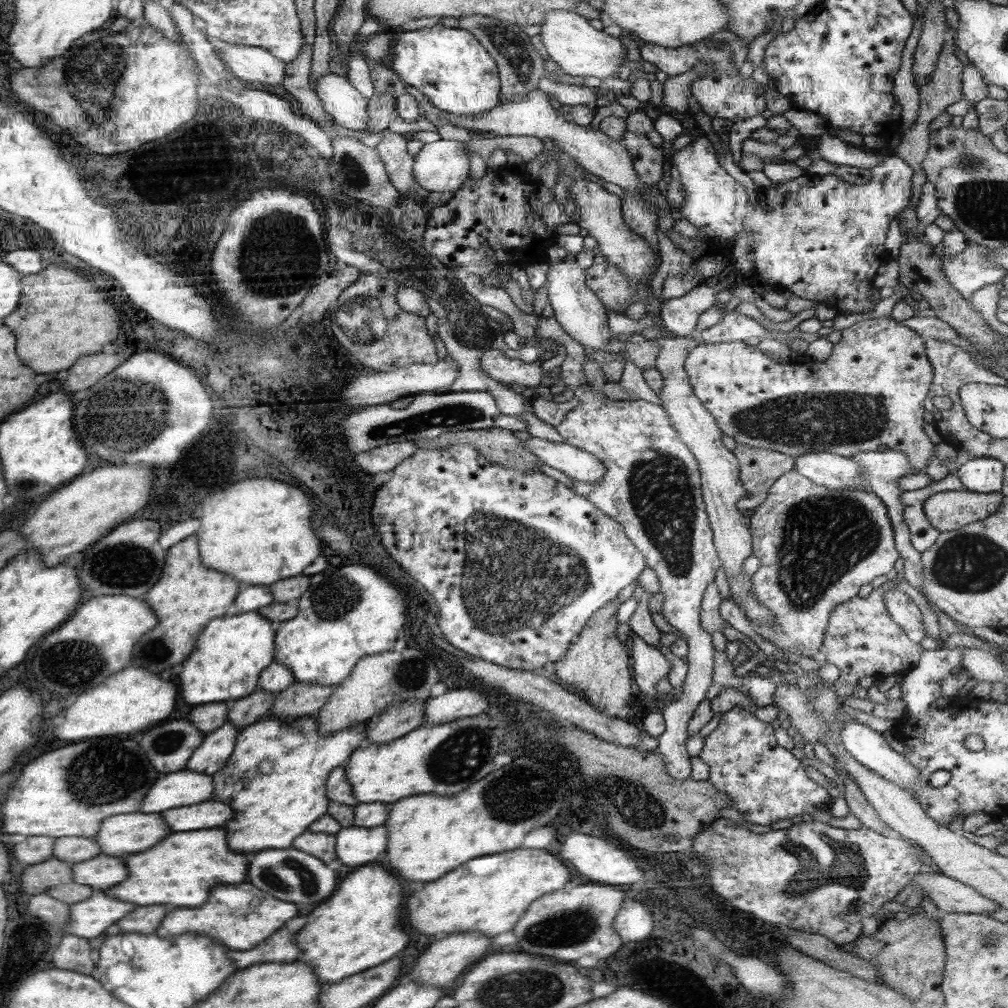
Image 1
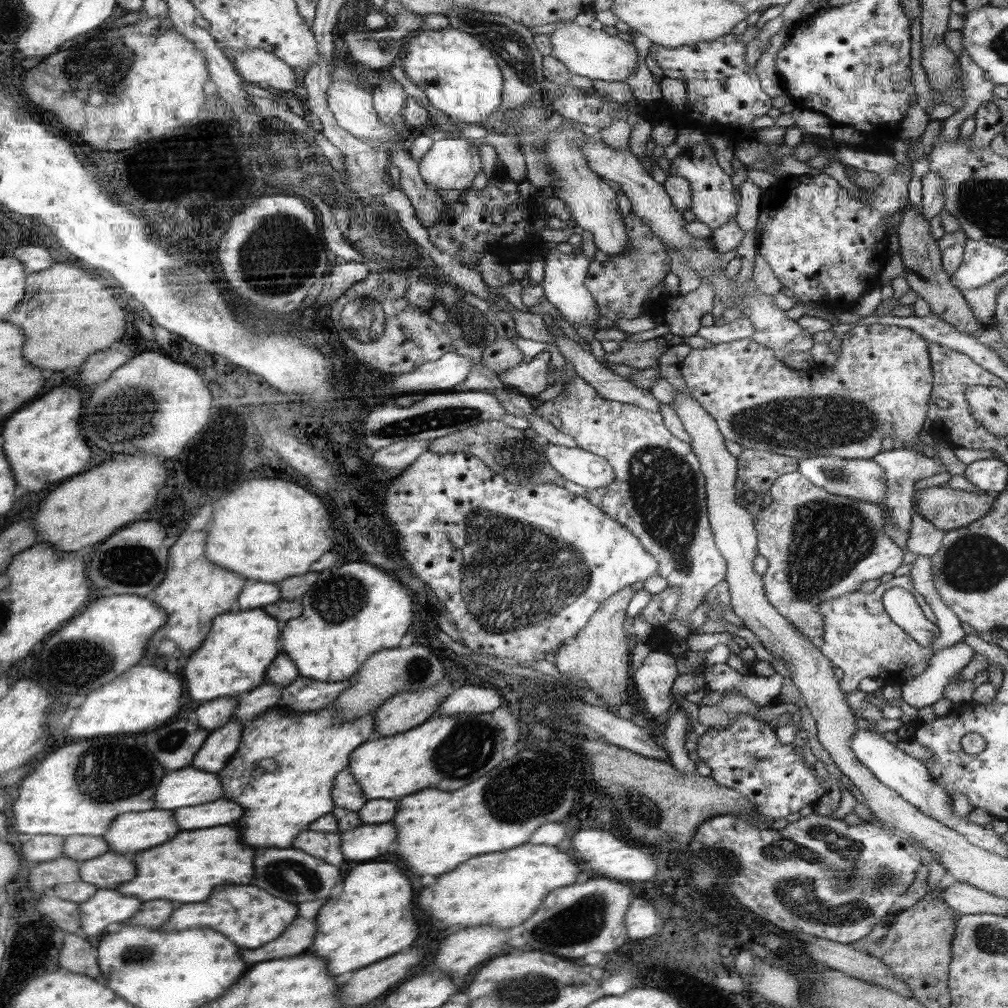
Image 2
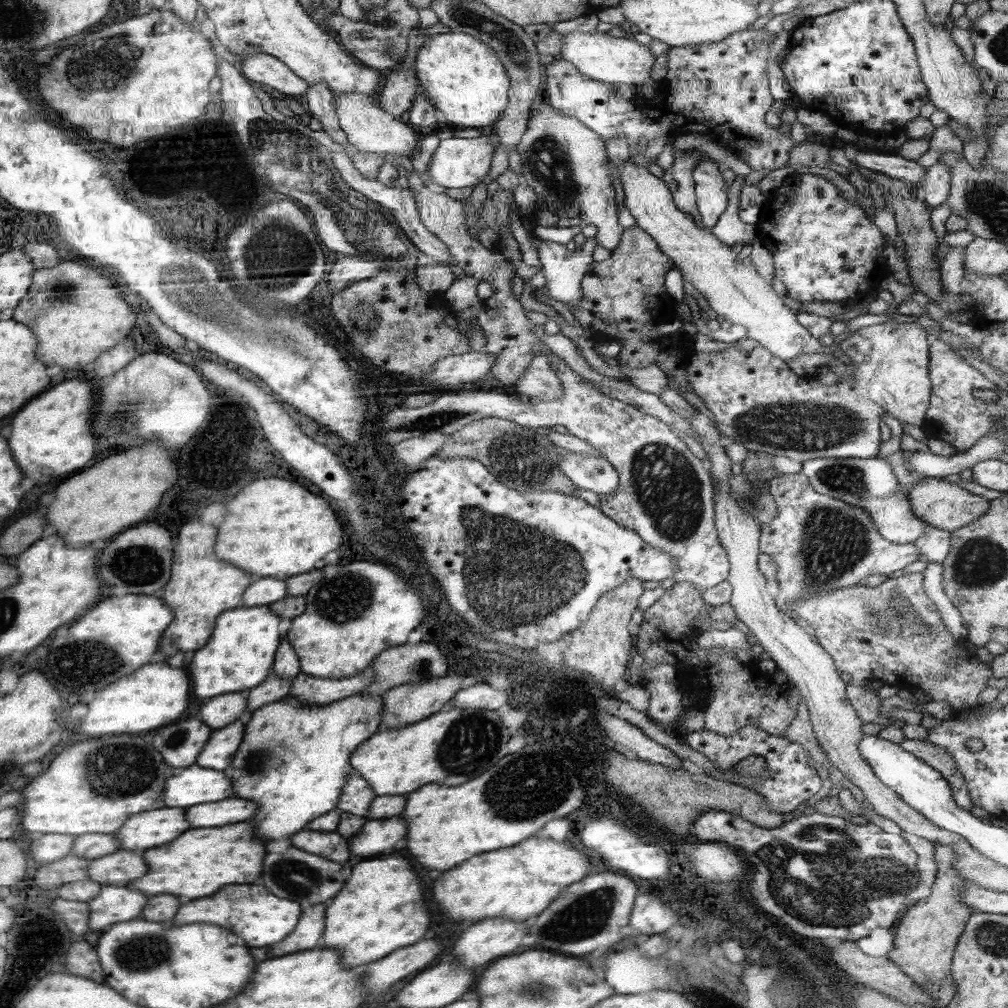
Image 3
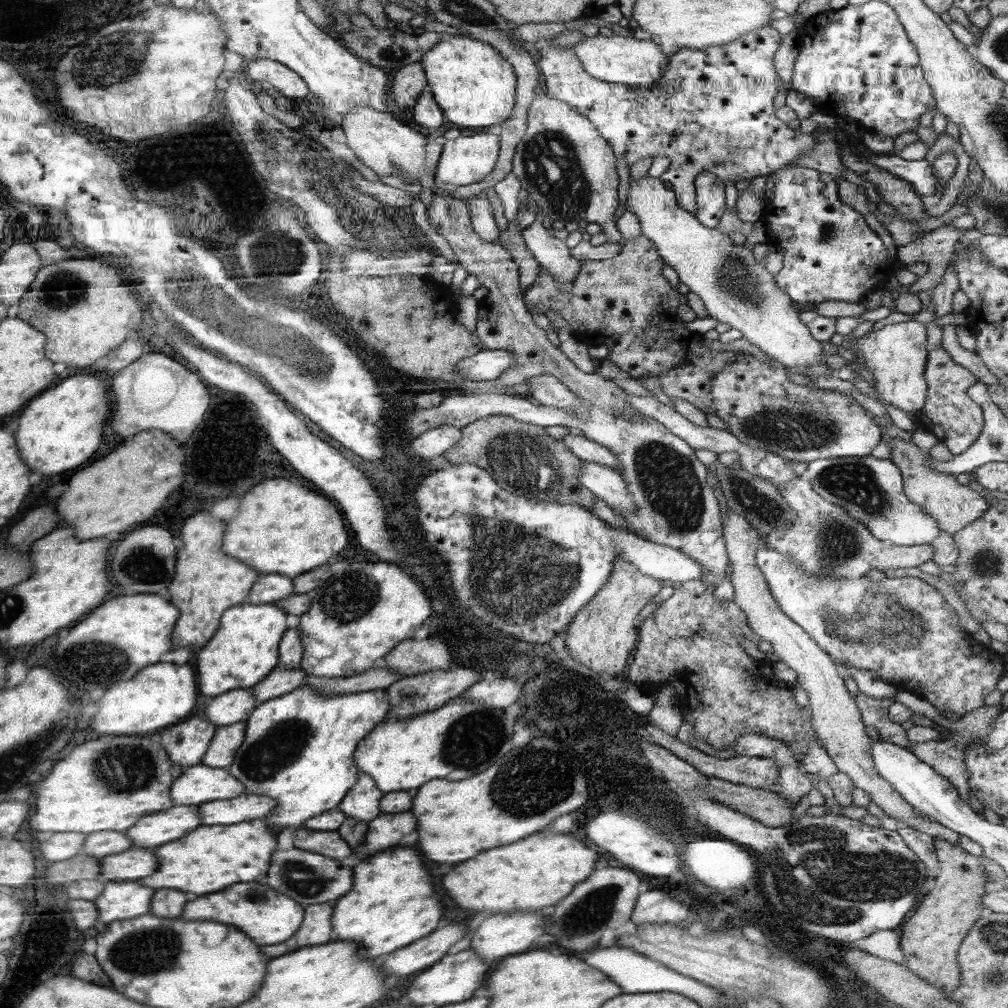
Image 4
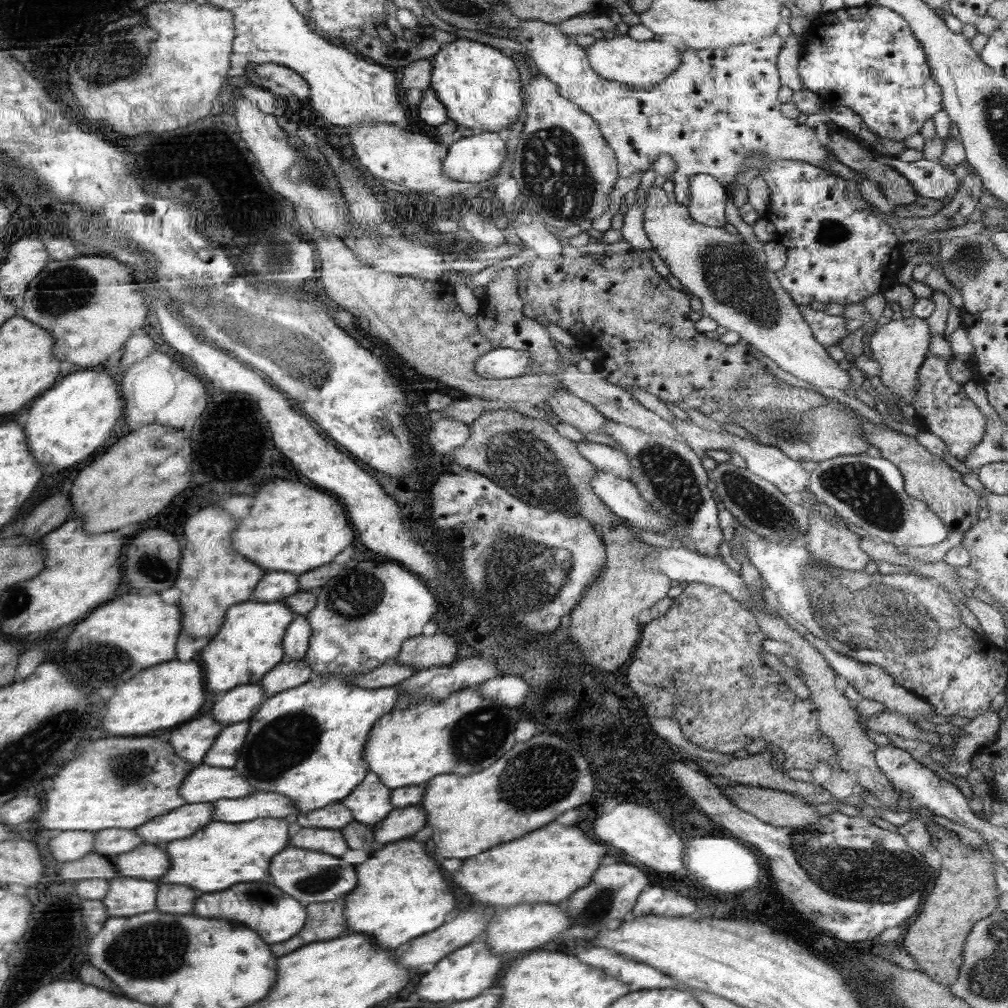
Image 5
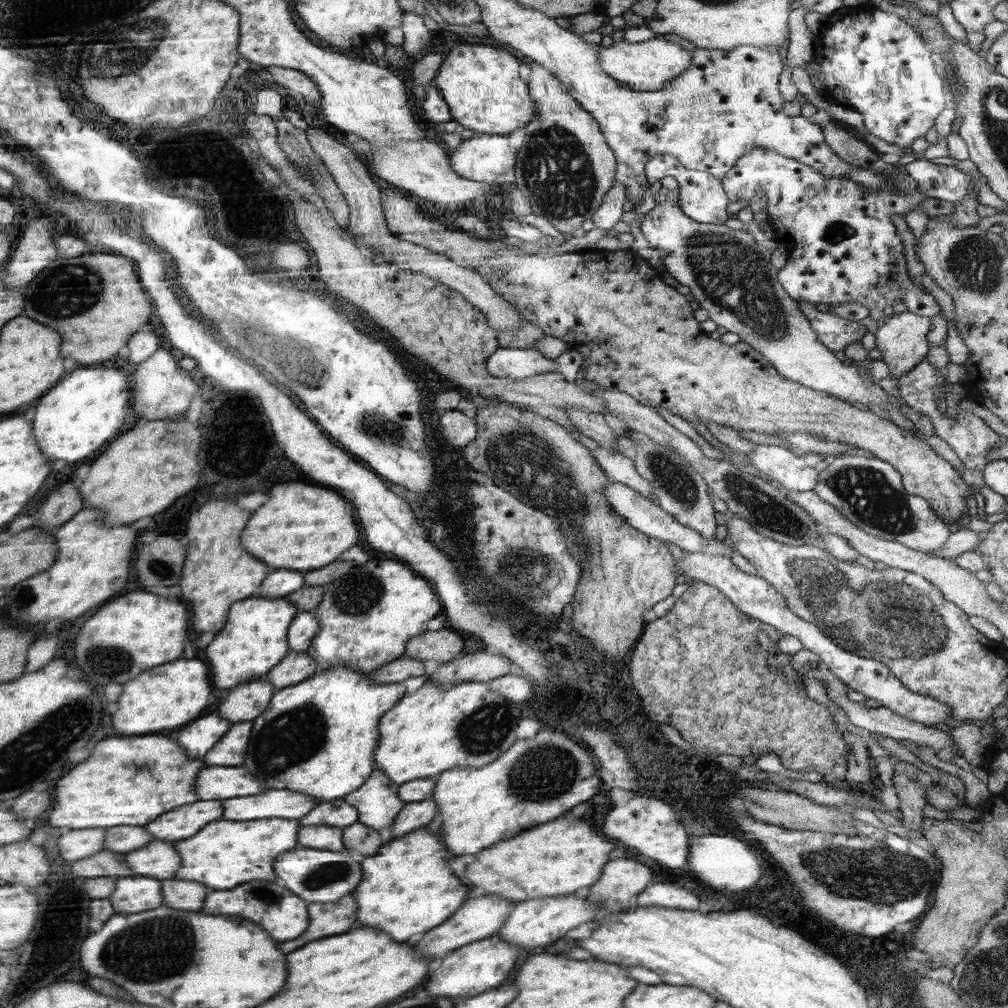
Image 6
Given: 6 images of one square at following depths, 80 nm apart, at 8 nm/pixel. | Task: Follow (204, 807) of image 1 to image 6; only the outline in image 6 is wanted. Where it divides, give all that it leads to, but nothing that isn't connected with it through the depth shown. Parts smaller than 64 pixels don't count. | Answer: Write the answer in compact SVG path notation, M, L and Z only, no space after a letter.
M266 790L264 794L250 798L230 798L228 818L258 820L258 818L288 818L298 820L306 816L314 806L315 798L294 790Z

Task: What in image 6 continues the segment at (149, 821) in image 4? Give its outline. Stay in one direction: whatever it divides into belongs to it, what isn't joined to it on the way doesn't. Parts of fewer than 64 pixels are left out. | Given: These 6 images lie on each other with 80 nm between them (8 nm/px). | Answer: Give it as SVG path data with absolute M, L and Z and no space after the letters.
M200 800L192 806L180 806L180 810L172 810L164 814L164 818L156 818L156 822L148 824L148 830L156 834L158 840L182 840L190 838L206 824L222 818L222 802L220 800Z

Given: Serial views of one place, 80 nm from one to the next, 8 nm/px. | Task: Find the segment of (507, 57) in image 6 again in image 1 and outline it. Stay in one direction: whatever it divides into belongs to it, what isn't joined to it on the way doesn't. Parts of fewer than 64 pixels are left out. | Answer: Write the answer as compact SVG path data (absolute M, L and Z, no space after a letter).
M438 24L415 31L397 31L390 57L392 68L400 80L426 94L441 111L460 116L476 116L501 103L496 61L467 30Z

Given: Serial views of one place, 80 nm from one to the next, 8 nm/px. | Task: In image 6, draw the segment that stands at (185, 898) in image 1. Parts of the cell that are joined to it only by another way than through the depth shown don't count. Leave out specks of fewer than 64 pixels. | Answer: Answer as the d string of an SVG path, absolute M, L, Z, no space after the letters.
M268 818L258 822L212 822L212 826L204 826L196 838L176 842L182 856L182 868L176 872L176 878L196 880L216 890L232 890L234 886L250 880L274 880L276 874L272 864L278 854L296 848L296 836L298 820Z

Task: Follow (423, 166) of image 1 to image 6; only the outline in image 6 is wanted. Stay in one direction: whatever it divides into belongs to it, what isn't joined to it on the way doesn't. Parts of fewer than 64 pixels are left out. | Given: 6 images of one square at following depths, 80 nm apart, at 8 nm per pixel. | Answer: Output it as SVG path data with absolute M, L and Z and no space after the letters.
M474 134L470 139L463 140L457 149L450 155L451 169L456 174L476 182L494 183L498 176L515 169L517 150L510 147L508 135L500 134Z

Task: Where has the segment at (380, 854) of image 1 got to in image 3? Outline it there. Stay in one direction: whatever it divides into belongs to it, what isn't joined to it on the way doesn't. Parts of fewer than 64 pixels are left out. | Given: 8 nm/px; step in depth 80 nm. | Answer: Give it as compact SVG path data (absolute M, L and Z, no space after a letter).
M400 815L386 820L367 820L360 832L349 838L349 851L356 856L390 854L394 846L406 836L406 822Z

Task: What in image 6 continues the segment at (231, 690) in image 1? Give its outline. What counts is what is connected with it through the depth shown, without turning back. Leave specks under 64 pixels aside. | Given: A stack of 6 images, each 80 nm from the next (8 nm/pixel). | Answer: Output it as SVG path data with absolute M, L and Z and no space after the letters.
M250 597L236 602L236 606L232 606L232 618L228 618L228 626L206 648L210 662L208 666L212 666L212 678L216 678L216 686L226 690L256 679L266 679L269 670L290 650L288 632L299 611L285 597Z

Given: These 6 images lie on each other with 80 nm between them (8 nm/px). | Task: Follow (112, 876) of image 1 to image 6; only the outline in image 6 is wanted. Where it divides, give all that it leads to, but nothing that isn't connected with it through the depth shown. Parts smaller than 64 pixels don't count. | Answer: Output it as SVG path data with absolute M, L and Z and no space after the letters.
M156 840L144 846L144 850L130 852L128 864L138 876L172 878L180 868L180 854L174 844Z

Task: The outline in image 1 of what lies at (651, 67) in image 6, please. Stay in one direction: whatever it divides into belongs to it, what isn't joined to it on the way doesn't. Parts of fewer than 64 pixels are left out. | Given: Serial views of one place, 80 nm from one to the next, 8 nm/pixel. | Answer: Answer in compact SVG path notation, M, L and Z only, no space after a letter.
M549 10L538 25L542 27L538 35L542 37L549 58L558 63L564 74L598 79L619 75L620 66L627 58L624 44L619 38L610 36L603 29L592 27L590 20L574 12Z

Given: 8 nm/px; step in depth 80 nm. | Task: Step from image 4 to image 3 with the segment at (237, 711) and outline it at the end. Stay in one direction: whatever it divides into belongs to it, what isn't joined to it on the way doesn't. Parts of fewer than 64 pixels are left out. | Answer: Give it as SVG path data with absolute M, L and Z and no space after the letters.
M246 693L224 694L212 698L200 708L200 720L214 730L231 725L234 721L247 723L251 718Z

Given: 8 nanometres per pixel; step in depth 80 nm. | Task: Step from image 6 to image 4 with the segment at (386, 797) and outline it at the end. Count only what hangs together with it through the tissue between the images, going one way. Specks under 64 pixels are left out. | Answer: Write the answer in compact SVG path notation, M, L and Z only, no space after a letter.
M361 773L356 786L352 787L338 806L347 816L368 824L381 815L381 800L385 792L376 786L375 779L368 773Z

